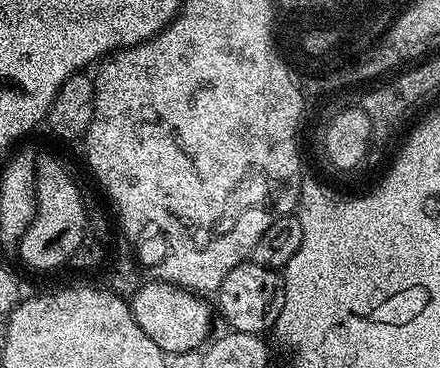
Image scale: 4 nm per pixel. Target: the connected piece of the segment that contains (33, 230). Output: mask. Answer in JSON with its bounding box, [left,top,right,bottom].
[16,153,88,271]

